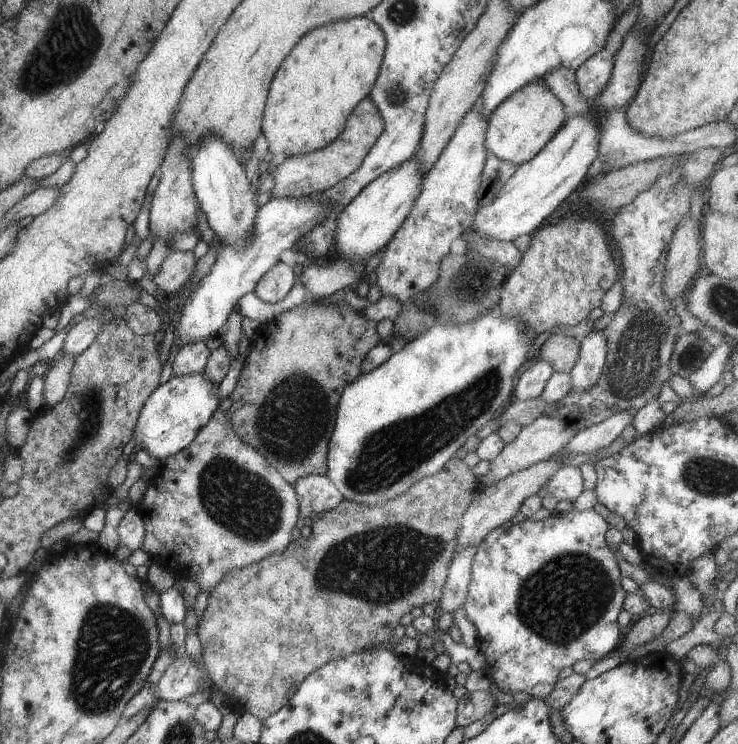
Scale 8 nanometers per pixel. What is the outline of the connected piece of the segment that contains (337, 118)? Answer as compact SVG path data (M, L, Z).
M352 18L344 22L326 24L308 32L290 50L290 54L280 64L272 83L261 123L261 133L270 145L269 151L275 156L286 154L288 157L314 152L336 140L342 134L350 112L364 99L369 97L380 74L386 52L384 30L370 18Z

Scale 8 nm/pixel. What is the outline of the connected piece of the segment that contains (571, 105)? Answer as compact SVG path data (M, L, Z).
M552 68L550 72L546 72L543 82L550 92L564 104L568 116L596 112L592 110L590 99L582 96L576 81L576 72L573 69Z

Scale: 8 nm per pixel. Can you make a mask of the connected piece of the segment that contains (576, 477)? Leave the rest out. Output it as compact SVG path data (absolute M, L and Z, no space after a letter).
M563 466L546 484L546 494L560 501L574 502L584 492L584 480L578 466Z

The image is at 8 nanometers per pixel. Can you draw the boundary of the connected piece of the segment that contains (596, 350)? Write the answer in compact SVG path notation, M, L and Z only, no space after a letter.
M594 329L588 336L581 337L580 342L578 362L570 372L572 388L568 390L568 394L592 388L602 376L606 364L606 336L603 330Z

